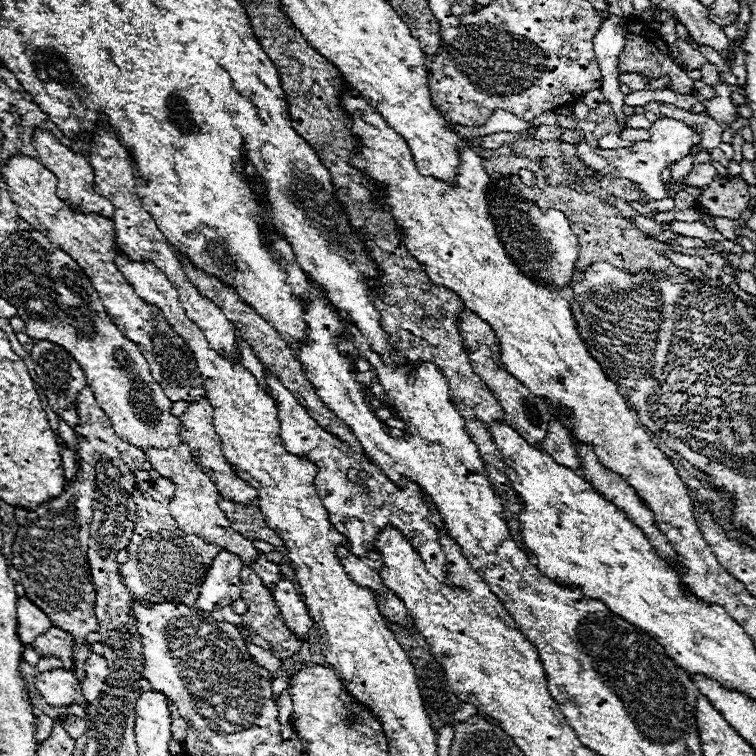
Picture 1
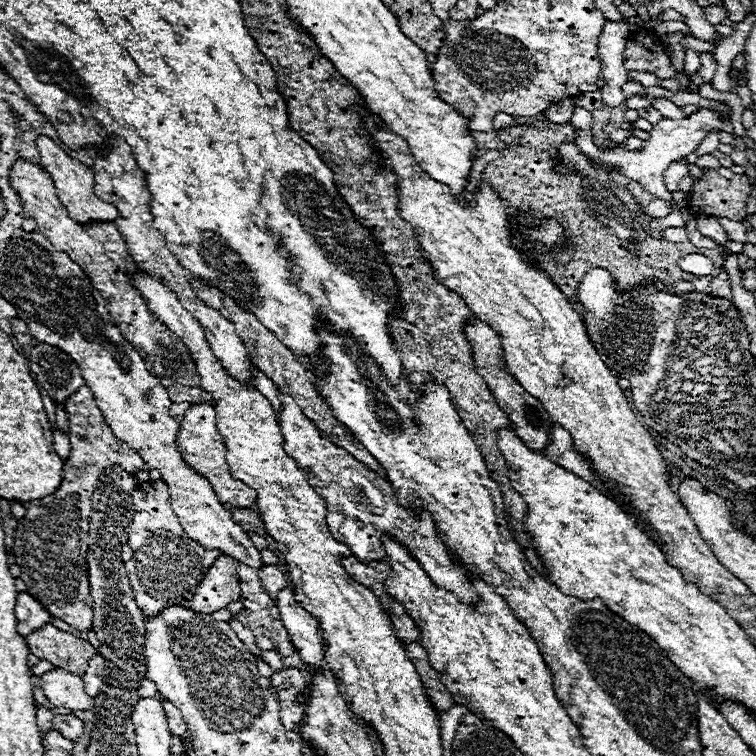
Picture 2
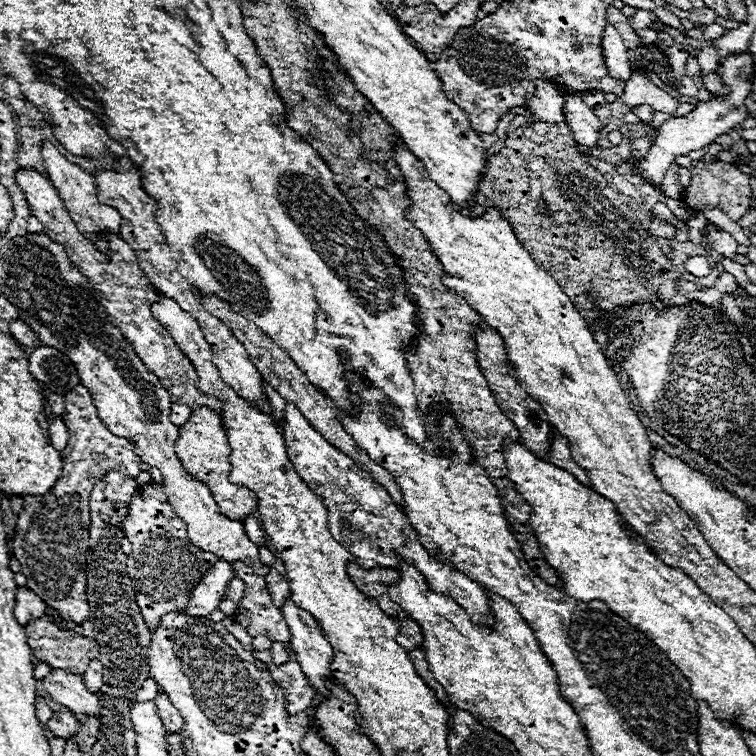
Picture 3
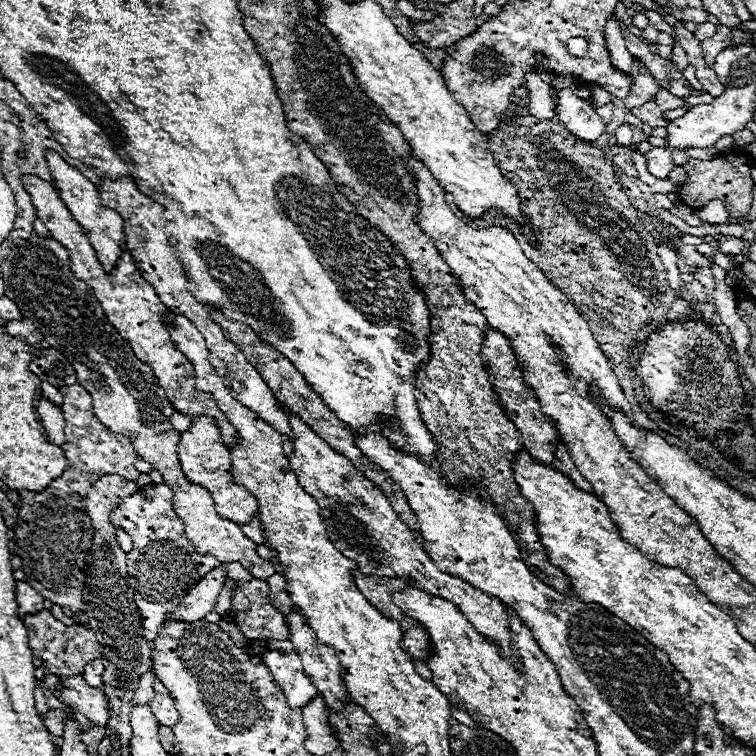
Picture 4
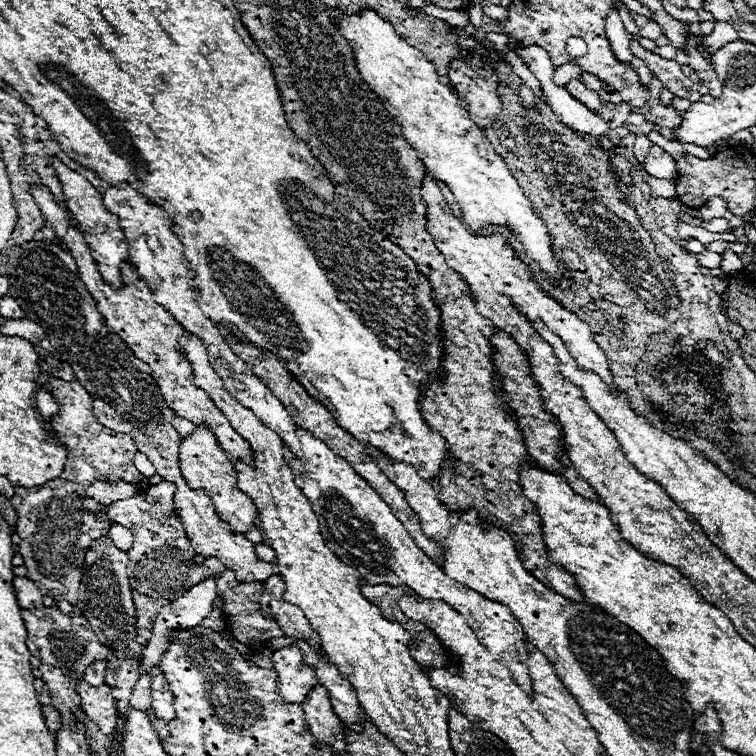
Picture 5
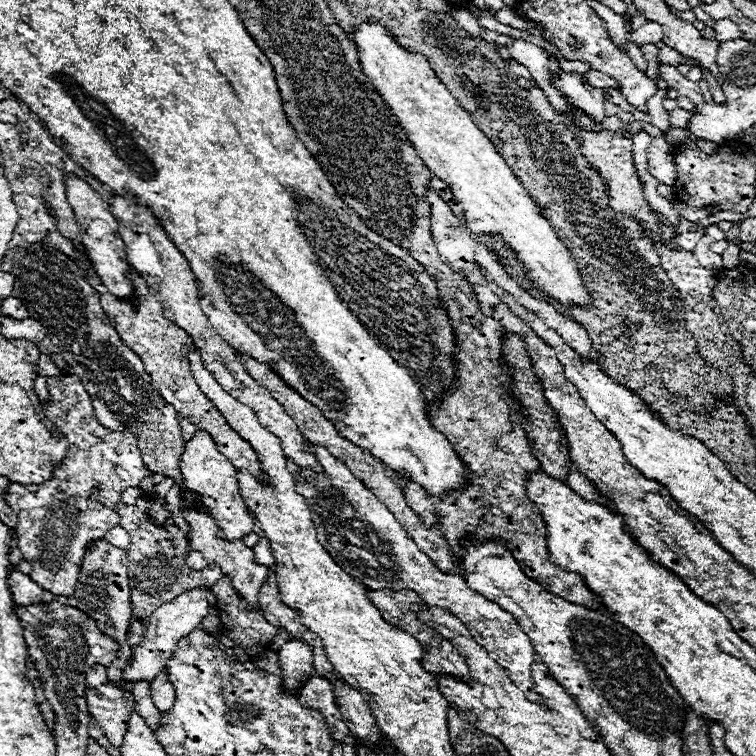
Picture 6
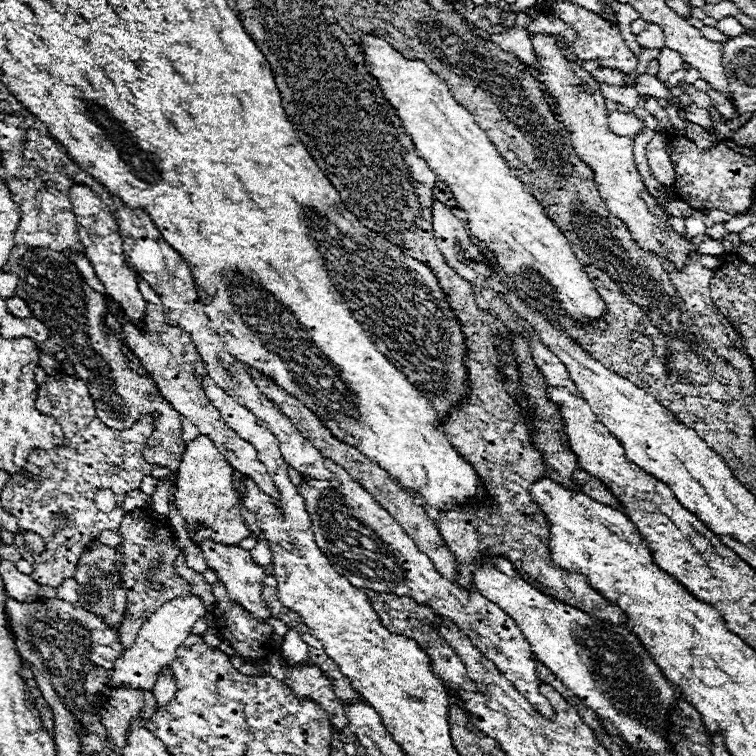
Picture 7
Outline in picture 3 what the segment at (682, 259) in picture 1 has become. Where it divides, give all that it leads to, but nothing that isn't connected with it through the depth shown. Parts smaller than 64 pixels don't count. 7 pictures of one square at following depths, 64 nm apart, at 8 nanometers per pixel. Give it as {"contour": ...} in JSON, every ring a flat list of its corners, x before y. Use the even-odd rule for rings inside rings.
{"contour":[[702,256,686,258,686,260,684,260,684,268,686,268,686,272,690,272,690,274,694,274,694,276,708,276,710,270,712,270,710,262]]}

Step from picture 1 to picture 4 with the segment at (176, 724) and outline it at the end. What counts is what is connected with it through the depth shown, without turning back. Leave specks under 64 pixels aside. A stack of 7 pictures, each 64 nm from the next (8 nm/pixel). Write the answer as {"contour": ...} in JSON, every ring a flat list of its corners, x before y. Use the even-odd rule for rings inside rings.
{"contour":[[154,680,154,692,156,692,154,700,150,702,152,712,160,720,162,726,170,726,172,728,174,724,180,722,180,716,178,716,178,712,174,708,174,702,172,702,168,690,164,688,164,684,160,680]]}

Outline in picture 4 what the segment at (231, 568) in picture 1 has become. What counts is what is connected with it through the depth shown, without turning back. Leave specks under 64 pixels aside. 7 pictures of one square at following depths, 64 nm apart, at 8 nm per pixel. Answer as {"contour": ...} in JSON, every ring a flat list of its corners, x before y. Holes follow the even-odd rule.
{"contour":[[220,564,218,568,210,570,206,578,202,578,180,602,180,606,168,614,166,618,184,620,184,622,196,622,204,620,208,612,214,610,216,598,220,594,220,588,226,580,226,568]]}

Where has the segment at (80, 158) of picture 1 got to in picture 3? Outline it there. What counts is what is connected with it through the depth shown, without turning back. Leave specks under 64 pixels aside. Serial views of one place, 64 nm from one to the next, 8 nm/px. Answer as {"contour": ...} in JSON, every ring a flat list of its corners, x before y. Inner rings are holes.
{"contour":[[42,142,42,160,44,160,44,164,46,164,46,170,48,170,48,176,50,176,52,184,54,184,54,188,58,190,58,194,60,194,60,198,62,198,66,210,70,212,70,218,76,222,78,230,80,230,82,234,86,234,90,240,94,240,100,250,106,250,106,248,108,248,108,242,100,240,100,238,94,236,94,234,98,234,98,232,102,232,102,230,118,232,122,216,120,216,118,210,114,210,112,206,106,206,106,204,98,202,94,176,88,174,88,172,84,172,78,164,66,160,50,142]]}

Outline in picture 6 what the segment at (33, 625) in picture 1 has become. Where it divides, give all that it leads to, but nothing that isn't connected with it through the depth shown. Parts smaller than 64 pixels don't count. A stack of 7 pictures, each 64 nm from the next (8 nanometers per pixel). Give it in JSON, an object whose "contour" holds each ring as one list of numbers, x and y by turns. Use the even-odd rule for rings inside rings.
{"contour":[[10,566,8,582,10,582,10,588,14,592,12,598,14,598,16,604,26,606,26,604,40,604,42,602,42,598,40,598,42,588,36,582,32,582,26,574,22,574,18,570,12,570,12,566]]}

